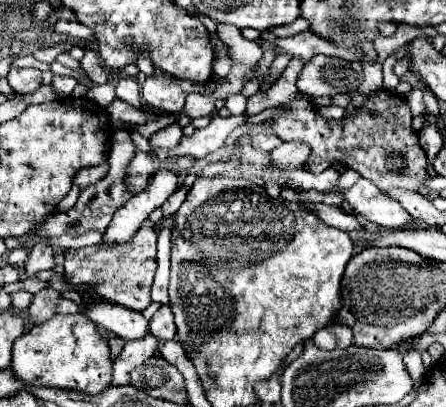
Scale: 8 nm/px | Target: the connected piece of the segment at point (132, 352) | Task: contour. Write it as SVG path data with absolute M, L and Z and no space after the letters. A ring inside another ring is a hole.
M147 335L143 339L137 341L127 341L121 355L113 361L113 375L111 375L111 387L121 387L121 385L129 385L129 373L143 365L143 361L147 361L153 353L159 351L159 345L155 341L153 335Z

